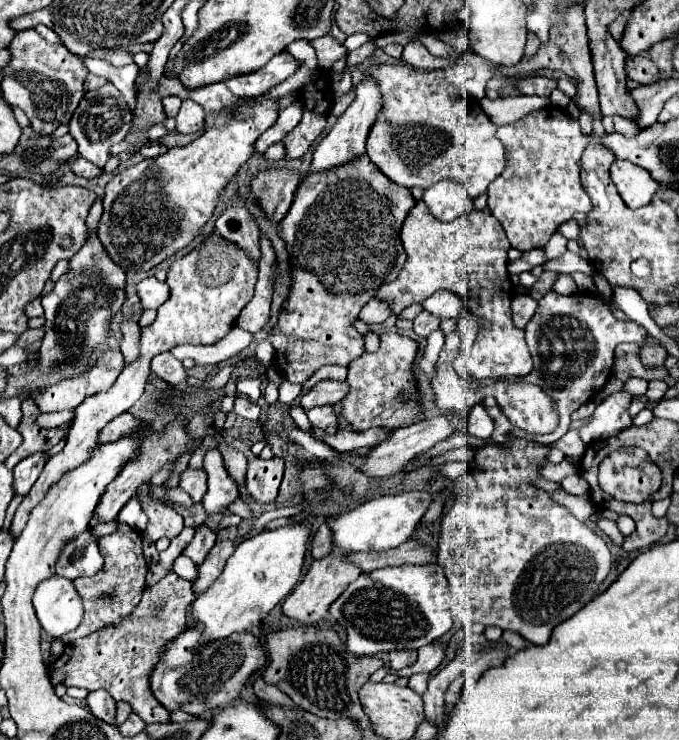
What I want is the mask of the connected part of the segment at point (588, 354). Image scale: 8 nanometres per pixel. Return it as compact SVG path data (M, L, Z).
M546 293L538 301L536 315L532 321L524 327L528 349L534 359L534 369L528 373L528 383L540 385L546 389L558 407L560 413L560 425L556 431L548 435L536 435L536 433L524 433L522 429L514 427L508 417L500 411L494 397L486 397L482 401L488 415L494 419L494 443L504 443L514 437L522 437L528 441L542 441L542 443L554 443L562 435L568 433L568 427L572 423L570 415L584 403L592 401L598 391L604 387L604 383L610 379L612 363L614 363L614 349L618 343L644 343L646 341L646 329L638 325L636 321L620 321L614 317L610 303L606 303L596 293L576 293L576 295L558 295L558 293Z

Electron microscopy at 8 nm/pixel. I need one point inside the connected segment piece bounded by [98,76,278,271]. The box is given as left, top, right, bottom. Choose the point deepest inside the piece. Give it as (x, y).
(151, 210)

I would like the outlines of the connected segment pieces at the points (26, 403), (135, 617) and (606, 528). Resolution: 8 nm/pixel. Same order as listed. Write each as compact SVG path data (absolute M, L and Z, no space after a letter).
M40 389L32 391L32 397L26 397L22 401L22 421L18 425L18 431L24 437L24 441L6 459L8 469L14 469L28 455L34 455L38 451L50 451L68 433L68 429L60 429L60 427L58 429L44 429L44 427L36 425L36 417L40 415L40 411L36 409L36 393L40 393Z
M170 571L154 587L146 589L142 603L134 609L132 617L66 645L64 653L50 665L48 673L52 685L62 683L66 687L74 685L88 691L108 689L116 701L130 703L132 711L144 723L168 723L170 713L154 699L148 679L164 645L186 629L188 605L192 605L192 601L192 583Z
M600 517L598 521L596 521L596 525L616 543L616 545L622 545L622 541L624 541L624 535L620 533L620 529L618 529L618 525L616 525L616 521L610 521L610 519L606 519L606 517Z

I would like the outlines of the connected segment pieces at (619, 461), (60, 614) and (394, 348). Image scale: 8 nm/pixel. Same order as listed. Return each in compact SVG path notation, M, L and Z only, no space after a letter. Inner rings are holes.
M618 449L610 453L602 463L600 463L600 473L598 473L600 487L610 493L618 501L626 503L644 503L648 501L662 483L662 473L657 465L654 465L644 449Z
M52 575L38 585L34 609L42 629L56 639L76 629L82 621L82 599L74 583L60 575Z
M398 331L382 333L380 347L374 353L364 351L348 365L350 391L344 397L342 415L354 427L354 431L366 431L370 427L398 429L422 421L420 391L414 379L414 361L418 355L418 341Z

